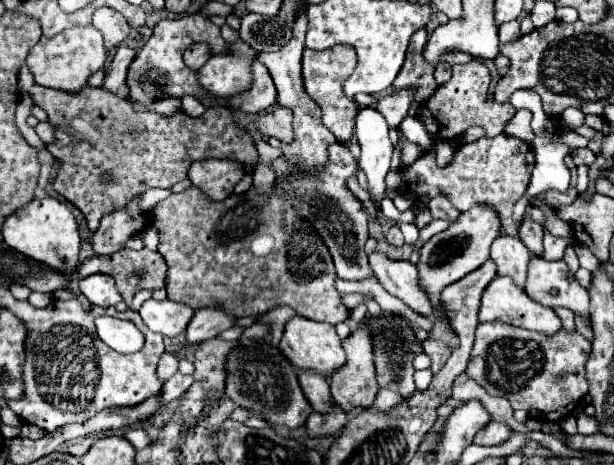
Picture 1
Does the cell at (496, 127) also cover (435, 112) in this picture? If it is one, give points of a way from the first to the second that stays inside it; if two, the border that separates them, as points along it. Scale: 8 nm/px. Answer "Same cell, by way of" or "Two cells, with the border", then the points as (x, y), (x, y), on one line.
Same cell, by way of (447, 115)

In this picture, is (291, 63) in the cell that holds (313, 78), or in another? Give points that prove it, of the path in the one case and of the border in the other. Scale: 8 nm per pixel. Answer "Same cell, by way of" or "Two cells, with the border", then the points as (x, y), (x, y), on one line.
Two cells, with the border (305, 48), (302, 58), (302, 74), (306, 92), (318, 103), (322, 111), (322, 122), (334, 134), (337, 141)

